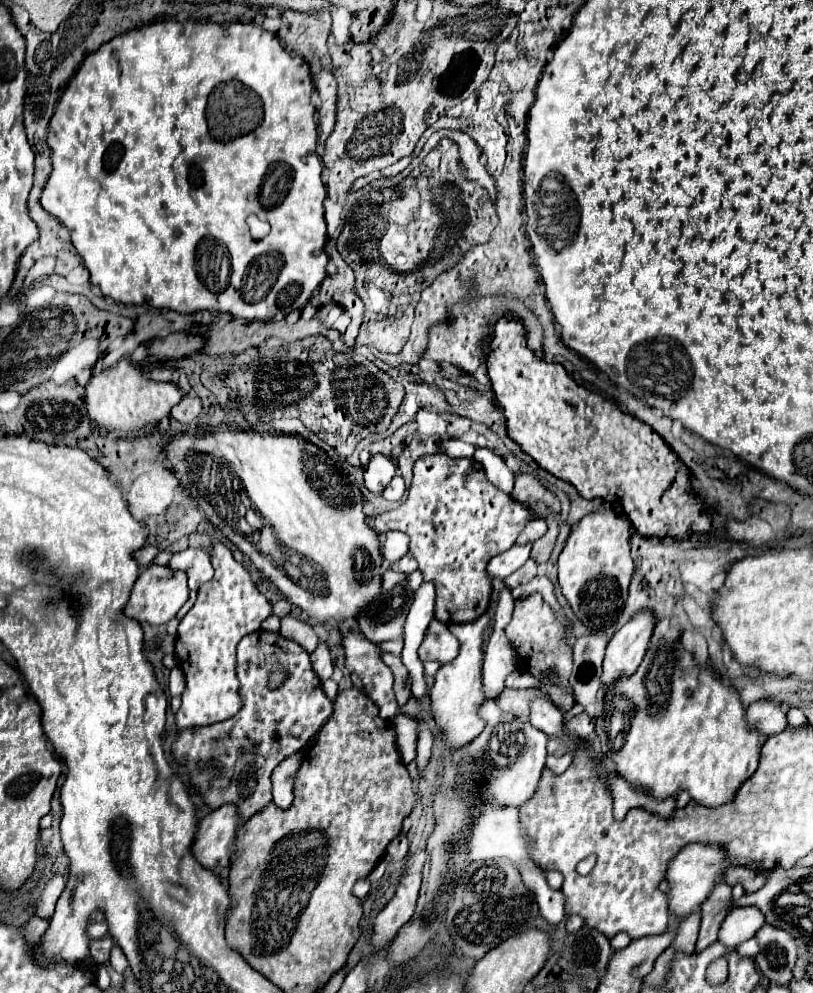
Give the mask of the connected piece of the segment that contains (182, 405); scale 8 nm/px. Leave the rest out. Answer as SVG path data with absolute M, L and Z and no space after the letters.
M185 394L181 402L171 410L171 418L179 420L181 424L191 424L199 414L201 414L201 400L189 394Z

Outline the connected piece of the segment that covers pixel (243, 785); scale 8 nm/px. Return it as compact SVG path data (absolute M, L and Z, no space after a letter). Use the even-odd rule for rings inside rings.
M257 630L247 634L237 646L237 678L241 682L243 708L237 716L199 728L181 730L173 744L173 756L185 764L191 782L211 808L223 804L241 806L245 822L271 802L271 772L289 754L307 746L331 716L333 704L323 694L321 680L311 670L309 654L279 632ZM271 664L287 664L289 678L279 690L267 688ZM225 784L225 786L223 786Z

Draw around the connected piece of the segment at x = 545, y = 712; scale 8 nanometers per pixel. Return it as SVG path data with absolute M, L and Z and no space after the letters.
M535 698L529 706L529 722L533 728L549 736L563 736L563 714L547 698Z

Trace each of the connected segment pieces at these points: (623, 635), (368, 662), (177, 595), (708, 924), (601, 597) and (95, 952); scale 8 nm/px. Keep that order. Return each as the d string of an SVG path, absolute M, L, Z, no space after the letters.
M643 610L613 634L603 660L601 682L605 686L611 686L619 676L629 676L639 668L653 636L655 622L657 618L653 618L649 610Z
M347 632L347 634L343 636L343 646L345 646L345 656L347 656L347 662L345 662L345 664L347 664L347 670L351 672L353 686L359 688L361 692L365 692L365 694L377 704L381 718L393 720L393 718L399 714L399 706L393 691L393 674L391 674L391 670L385 666L385 662L381 660L381 650L379 650L379 646L373 644L373 642L369 642L367 638L355 634L355 632Z
M149 564L147 568L141 570L129 602L125 604L125 616L129 618L137 618L139 622L149 622L149 624L167 624L171 618L175 618L175 614L179 612L179 608L187 602L189 596L189 588L187 588L187 578L185 572L177 572L177 570L169 570L169 566L159 566L159 564Z
M719 884L717 888L713 888L707 902L701 906L701 930L699 930L699 940L695 944L695 952L701 952L709 948L713 942L717 942L721 922L727 918L727 914L733 908L731 904L733 904L731 886Z
M605 504L603 510L583 516L571 528L571 534L559 554L559 586L575 616L591 630L613 626L625 604L627 586L633 574L633 560L629 556L629 528L631 522L619 512L619 506Z
M109 936L101 940L91 940L91 958L97 960L99 964L105 964L109 960L111 948L113 948L113 940Z

